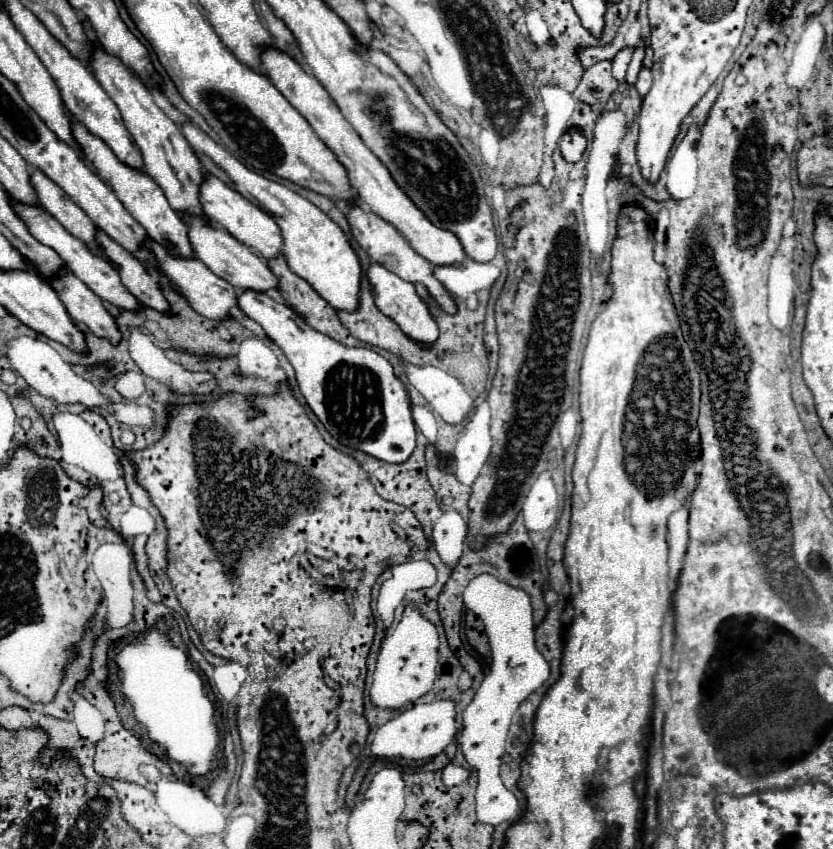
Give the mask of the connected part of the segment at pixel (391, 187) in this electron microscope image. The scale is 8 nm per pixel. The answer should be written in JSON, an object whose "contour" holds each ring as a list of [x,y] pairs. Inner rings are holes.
{"contour":[[[265,49],[261,55],[263,69],[269,75],[271,83],[281,91],[281,95],[309,121],[313,131],[323,139],[323,143],[337,155],[337,159],[345,165],[351,185],[355,187],[355,193],[363,203],[367,203],[367,209],[377,213],[381,219],[391,223],[407,241],[409,245],[425,257],[431,265],[445,267],[445,265],[461,265],[467,261],[467,253],[463,251],[461,241],[455,233],[447,229],[435,227],[427,215],[405,195],[405,191],[393,181],[389,169],[381,163],[381,159],[361,141],[361,137],[349,127],[347,119],[341,115],[341,111],[331,103],[331,97],[327,95],[325,87],[309,75],[291,55],[281,53],[277,49]]]}

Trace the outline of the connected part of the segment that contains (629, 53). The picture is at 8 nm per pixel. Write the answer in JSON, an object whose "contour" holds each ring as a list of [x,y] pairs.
{"contour":[[[623,47],[615,57],[613,57],[613,77],[623,83],[625,81],[625,73],[629,67],[629,61],[633,57],[633,47]]]}

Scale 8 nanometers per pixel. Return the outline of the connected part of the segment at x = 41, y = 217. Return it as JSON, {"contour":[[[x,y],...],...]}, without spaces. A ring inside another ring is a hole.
{"contour":[[[13,203],[13,207],[17,207],[17,215],[21,215],[21,219],[25,219],[25,223],[29,223],[29,233],[45,243],[47,247],[55,249],[59,253],[59,257],[67,263],[67,267],[71,269],[71,273],[75,273],[97,297],[101,297],[103,301],[109,301],[111,305],[115,305],[117,309],[125,309],[125,311],[139,311],[141,305],[139,301],[135,299],[135,295],[131,295],[123,285],[121,285],[121,277],[117,273],[117,269],[113,269],[111,263],[103,261],[101,257],[93,255],[87,245],[83,241],[79,241],[77,237],[73,237],[71,233],[67,233],[63,229],[63,225],[53,219],[45,209],[39,209],[39,207],[29,207],[29,205],[23,205],[23,203]]]}

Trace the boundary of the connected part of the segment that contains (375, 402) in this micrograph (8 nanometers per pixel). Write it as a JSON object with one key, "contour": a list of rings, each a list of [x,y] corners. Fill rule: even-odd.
{"contour":[[[243,291],[239,295],[239,309],[247,313],[247,317],[257,321],[265,329],[267,337],[277,343],[279,349],[285,353],[297,373],[297,383],[303,397],[307,399],[319,421],[325,425],[325,429],[339,443],[373,455],[375,459],[381,459],[385,463],[403,463],[405,459],[409,459],[409,455],[415,451],[415,423],[411,417],[411,399],[405,385],[395,375],[391,363],[385,357],[367,347],[345,347],[333,341],[331,337],[311,329],[297,313],[271,299],[267,293]]]}

